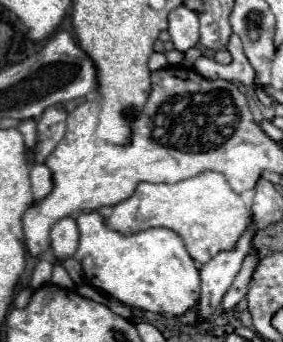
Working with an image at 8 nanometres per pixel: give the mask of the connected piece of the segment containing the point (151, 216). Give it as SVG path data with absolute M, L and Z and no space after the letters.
M204 172L176 184L138 184L132 198L112 206L112 214L106 218L106 226L124 236L148 230L148 228L170 228L174 230L188 250L188 254L206 264L220 250L234 248L238 236L250 222L250 210L242 198L230 188L226 178L218 172Z

